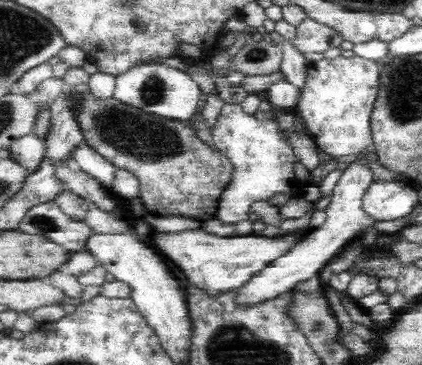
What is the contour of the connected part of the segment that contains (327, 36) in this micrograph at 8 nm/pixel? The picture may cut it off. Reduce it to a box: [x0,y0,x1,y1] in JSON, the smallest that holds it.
[294,17,343,53]

